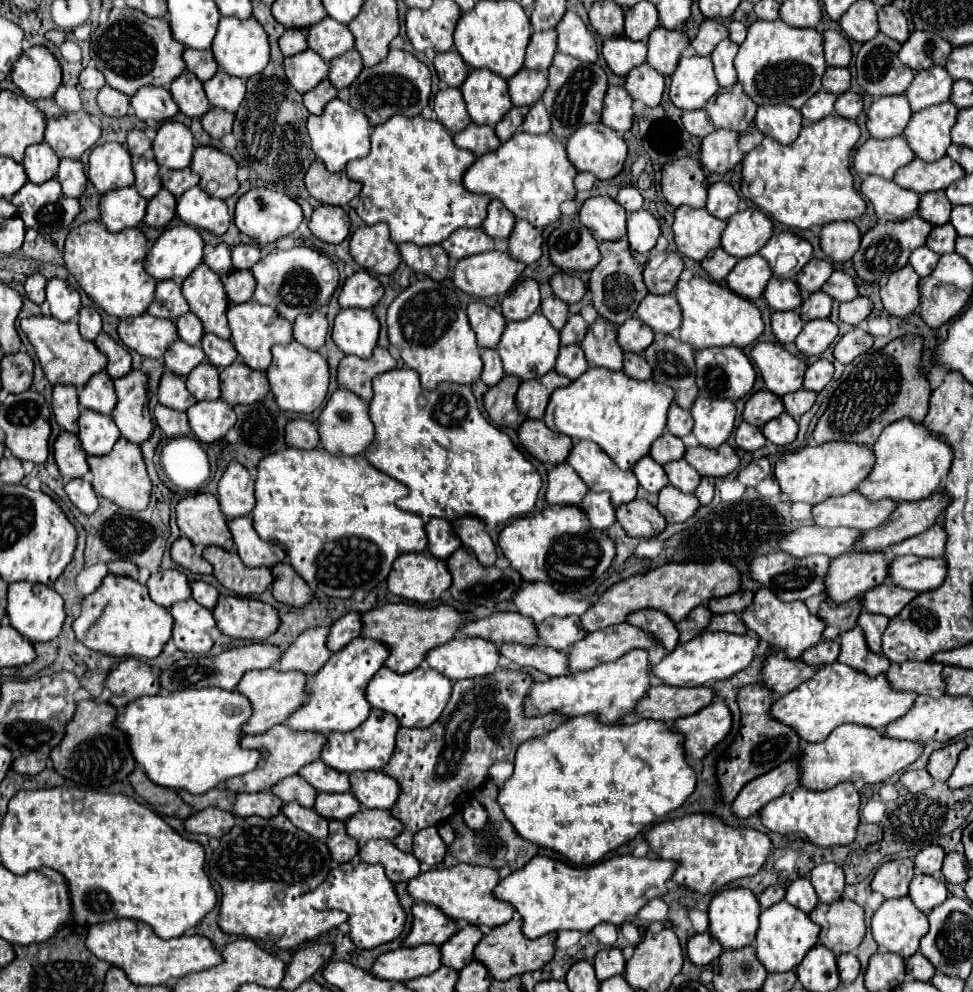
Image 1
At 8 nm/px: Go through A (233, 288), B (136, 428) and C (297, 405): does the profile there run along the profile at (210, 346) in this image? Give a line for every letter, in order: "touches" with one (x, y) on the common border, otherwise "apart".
A: apart
B: apart
C: apart

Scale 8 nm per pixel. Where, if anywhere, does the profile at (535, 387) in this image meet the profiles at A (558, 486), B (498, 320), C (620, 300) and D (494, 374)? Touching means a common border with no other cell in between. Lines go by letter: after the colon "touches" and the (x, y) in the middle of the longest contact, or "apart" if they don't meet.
A: apart
B: apart
C: apart
D: apart

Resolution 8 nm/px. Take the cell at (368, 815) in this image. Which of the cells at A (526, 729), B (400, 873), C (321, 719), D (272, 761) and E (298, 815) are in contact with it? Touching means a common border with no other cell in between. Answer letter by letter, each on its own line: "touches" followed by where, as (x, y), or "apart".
A: touches (399, 823)
B: touches (376, 839)
C: apart
D: apart
E: apart

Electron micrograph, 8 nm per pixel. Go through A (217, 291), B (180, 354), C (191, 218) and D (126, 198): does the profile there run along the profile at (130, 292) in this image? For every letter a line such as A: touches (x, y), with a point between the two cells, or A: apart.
A: apart
B: apart
C: apart
D: touches (118, 231)

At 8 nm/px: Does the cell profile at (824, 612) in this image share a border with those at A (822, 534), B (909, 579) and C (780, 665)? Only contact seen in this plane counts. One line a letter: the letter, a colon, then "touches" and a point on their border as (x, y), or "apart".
A: apart
B: apart
C: apart

